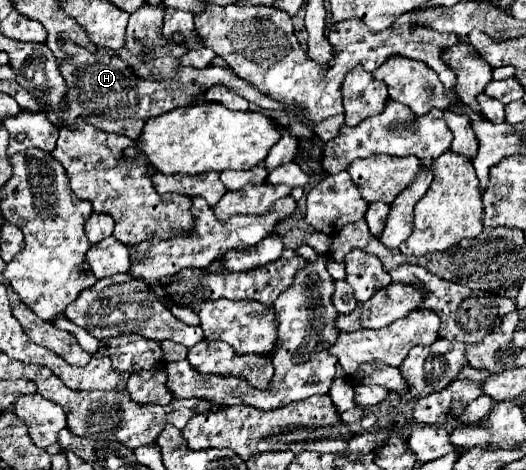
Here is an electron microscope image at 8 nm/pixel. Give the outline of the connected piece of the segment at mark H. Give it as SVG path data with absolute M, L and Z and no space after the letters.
M59 40L59 44L63 44L63 52L65 52L65 58L59 60L59 72L67 84L67 108L63 108L59 116L67 120L67 124L63 124L67 128L71 128L71 124L77 124L77 120L83 118L83 122L103 132L117 132L133 140L139 140L143 126L149 118L155 118L179 106L193 104L201 88L211 88L213 84L225 84L261 108L269 108L269 110L283 108L277 100L271 100L269 96L257 92L251 84L235 76L231 68L207 66L199 70L199 68L179 66L175 68L175 76L171 80L139 78L131 72L131 68L127 68L127 64L123 64L123 60L119 60L119 56L115 56L111 48L97 48L95 52L91 52L89 48L69 44L67 40Z

